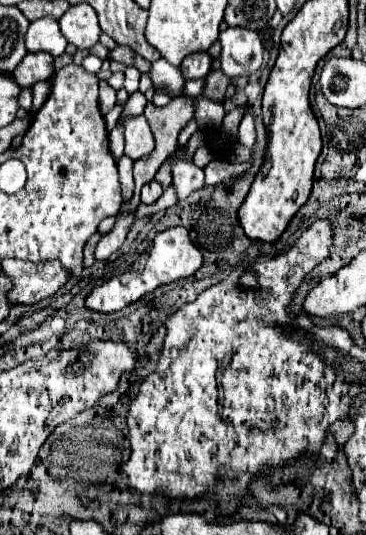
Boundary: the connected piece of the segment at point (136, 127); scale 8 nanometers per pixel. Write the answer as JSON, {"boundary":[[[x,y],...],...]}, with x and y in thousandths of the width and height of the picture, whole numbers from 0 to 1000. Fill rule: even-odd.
{"boundary":[[[391,215],[336,222],[336,256],[342,256],[342,290],[358,293],[363,301],[418,282],[423,260]]]}

